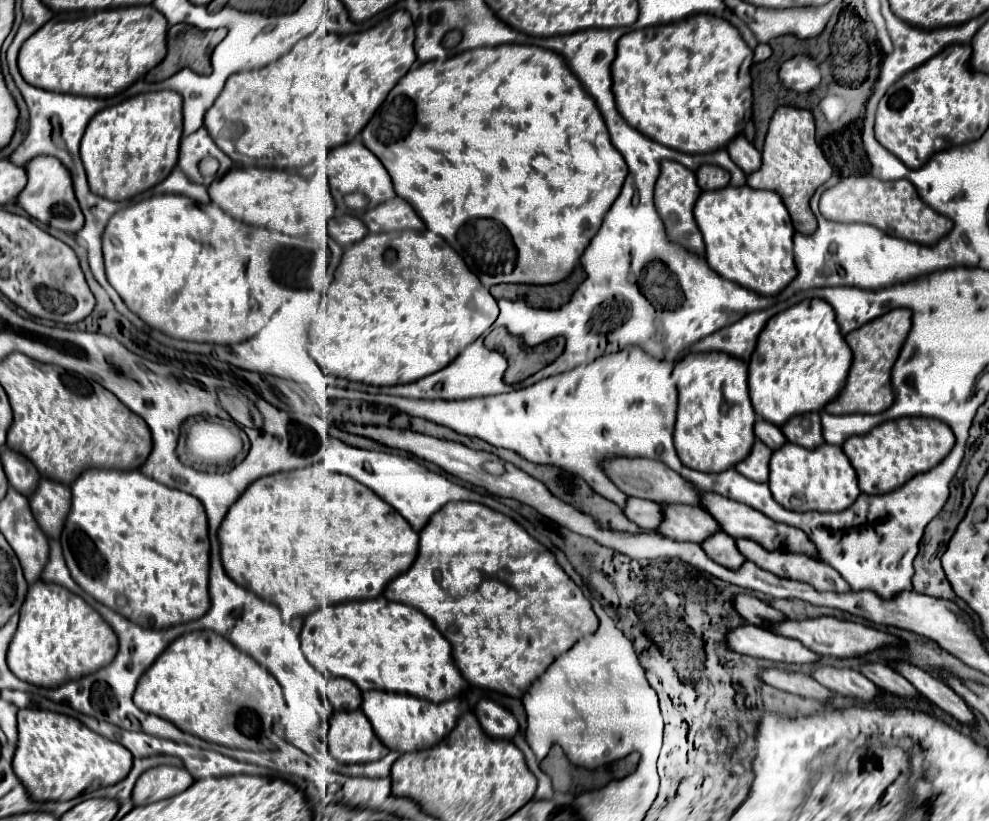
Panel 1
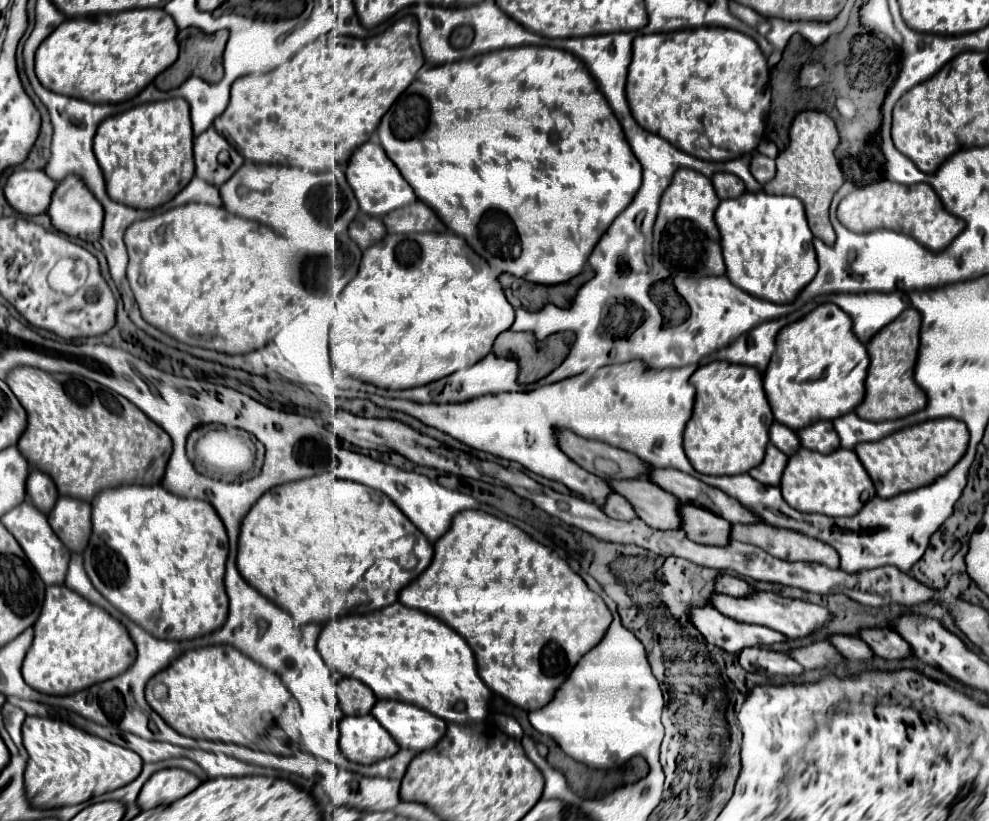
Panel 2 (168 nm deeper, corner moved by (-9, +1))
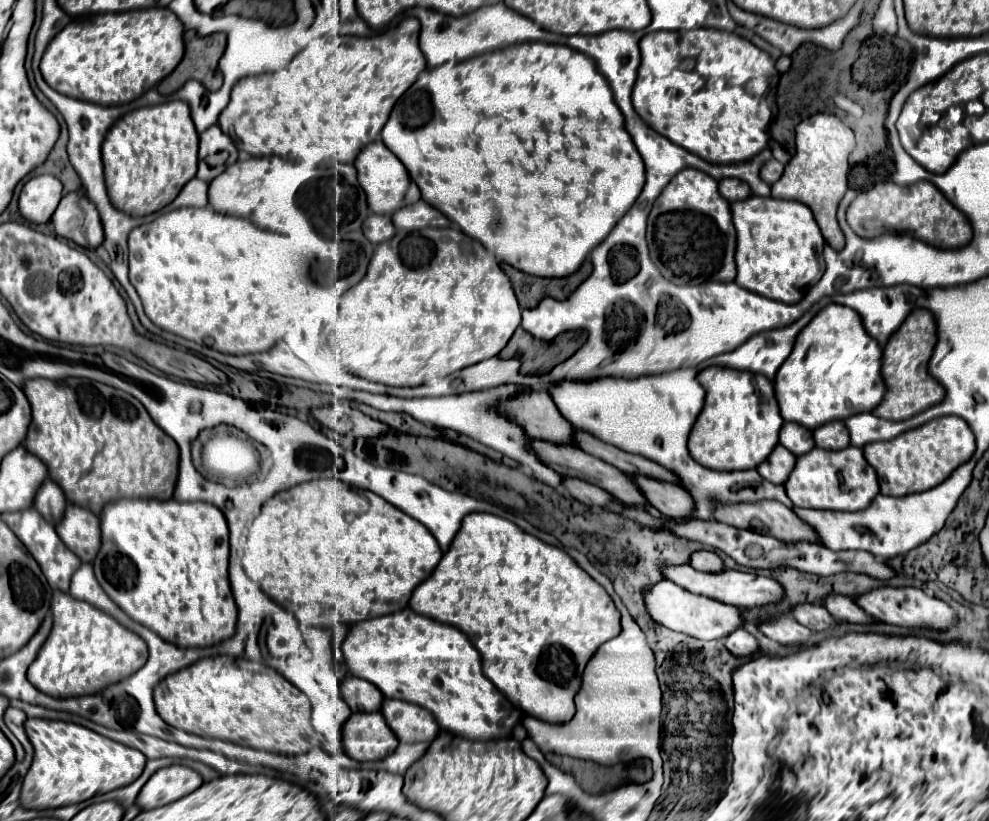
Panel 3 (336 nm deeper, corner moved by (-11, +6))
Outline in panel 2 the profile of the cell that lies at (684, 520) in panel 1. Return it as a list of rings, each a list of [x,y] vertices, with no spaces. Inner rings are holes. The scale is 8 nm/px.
[[[610,480],[610,484],[614,492],[622,494],[624,498],[628,498],[630,504],[634,504],[634,510],[638,510],[638,518],[642,518],[652,528],[682,528],[682,502],[674,494],[658,488],[654,482],[648,480]]]

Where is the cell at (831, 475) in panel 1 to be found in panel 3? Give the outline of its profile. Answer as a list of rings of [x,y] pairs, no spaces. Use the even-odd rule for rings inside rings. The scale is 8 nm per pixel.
[[[814,447],[810,453],[796,459],[796,467],[784,483],[788,497],[796,507],[808,509],[836,509],[836,511],[860,511],[872,503],[878,495],[878,475],[864,459],[862,449],[846,447],[840,451],[826,451]]]

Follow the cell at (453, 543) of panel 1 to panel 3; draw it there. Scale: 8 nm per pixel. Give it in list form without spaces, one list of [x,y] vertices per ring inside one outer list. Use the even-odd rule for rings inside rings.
[[[470,513],[470,515],[464,517],[462,527],[460,527],[458,535],[454,537],[448,553],[444,553],[444,557],[436,565],[434,573],[414,589],[412,599],[410,599],[410,607],[416,613],[424,615],[424,617],[436,619],[436,621],[446,623],[446,625],[456,625],[460,631],[464,631],[464,635],[468,635],[468,639],[474,643],[474,647],[482,655],[484,675],[488,675],[488,679],[492,679],[492,683],[500,691],[504,691],[504,695],[510,699],[510,703],[520,707],[526,715],[542,719],[546,723],[566,723],[566,721],[570,721],[574,717],[574,711],[576,711],[574,709],[574,697],[576,697],[576,693],[580,689],[582,671],[584,671],[588,659],[598,651],[598,647],[602,643],[606,643],[608,639],[616,637],[622,631],[622,627],[620,627],[620,611],[616,609],[616,605],[610,599],[610,595],[584,569],[580,569],[570,555],[566,555],[562,549],[558,549],[554,545],[546,545],[544,541],[540,541],[534,535],[524,533],[514,523],[510,523],[510,521],[502,519],[502,517],[490,515],[490,513]]]

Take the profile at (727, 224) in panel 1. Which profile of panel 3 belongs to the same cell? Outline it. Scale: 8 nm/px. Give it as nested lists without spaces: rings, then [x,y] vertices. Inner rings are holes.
[[[748,197],[740,203],[732,203],[732,217],[734,217],[734,227],[738,233],[738,247],[736,247],[736,283],[744,287],[746,291],[758,293],[762,297],[782,301],[782,303],[798,303],[812,285],[820,281],[820,277],[826,271],[824,263],[824,241],[822,233],[814,221],[812,211],[798,201],[780,201],[774,197]]]

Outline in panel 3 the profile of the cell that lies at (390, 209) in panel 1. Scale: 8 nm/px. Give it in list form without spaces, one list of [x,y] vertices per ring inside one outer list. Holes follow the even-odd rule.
[[[424,201],[402,207],[400,211],[396,211],[392,215],[392,221],[394,221],[396,229],[406,229],[406,231],[424,229],[424,227],[448,227],[450,225],[450,221],[440,211],[436,211],[432,205],[428,205]]]

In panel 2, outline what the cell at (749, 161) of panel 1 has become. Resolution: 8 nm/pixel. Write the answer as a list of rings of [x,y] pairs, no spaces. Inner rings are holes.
[[[754,152],[752,154],[752,162],[750,162],[750,172],[752,176],[764,186],[768,180],[774,178],[776,174],[776,166],[774,166],[774,160],[760,154],[760,152]]]

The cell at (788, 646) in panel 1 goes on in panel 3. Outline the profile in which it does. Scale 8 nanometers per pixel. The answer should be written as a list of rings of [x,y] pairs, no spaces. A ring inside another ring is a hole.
[[[666,579],[646,587],[642,591],[642,595],[644,595],[644,605],[646,605],[648,615],[658,625],[664,625],[664,627],[678,631],[678,633],[684,633],[684,635],[690,635],[694,639],[702,639],[702,641],[722,639],[724,635],[728,635],[728,631],[734,631],[736,627],[742,625],[740,609],[736,609],[732,605],[724,605],[724,603],[710,599],[710,597],[704,597],[704,595],[690,593],[690,591],[682,589],[680,585],[666,581]]]

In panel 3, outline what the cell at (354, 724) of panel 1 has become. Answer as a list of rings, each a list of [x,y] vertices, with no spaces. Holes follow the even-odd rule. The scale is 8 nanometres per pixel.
[[[354,713],[344,725],[344,749],[356,761],[380,761],[398,747],[382,713]]]

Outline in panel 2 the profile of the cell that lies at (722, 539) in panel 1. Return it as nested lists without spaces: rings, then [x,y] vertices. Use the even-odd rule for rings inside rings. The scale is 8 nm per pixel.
[[[682,506],[682,528],[690,540],[706,546],[728,546],[730,544],[730,524],[726,520],[706,512],[704,508]]]

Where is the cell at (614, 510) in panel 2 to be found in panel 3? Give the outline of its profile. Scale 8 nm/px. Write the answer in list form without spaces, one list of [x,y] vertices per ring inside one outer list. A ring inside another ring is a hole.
[[[562,477],[562,489],[586,505],[606,505],[612,499],[606,491],[600,491],[600,487],[592,487],[590,483],[574,477]]]

